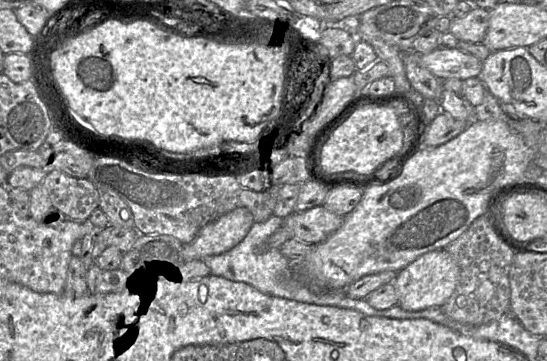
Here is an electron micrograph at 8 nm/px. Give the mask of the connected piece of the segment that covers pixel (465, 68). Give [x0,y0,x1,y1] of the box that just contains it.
[420,48,483,80]

